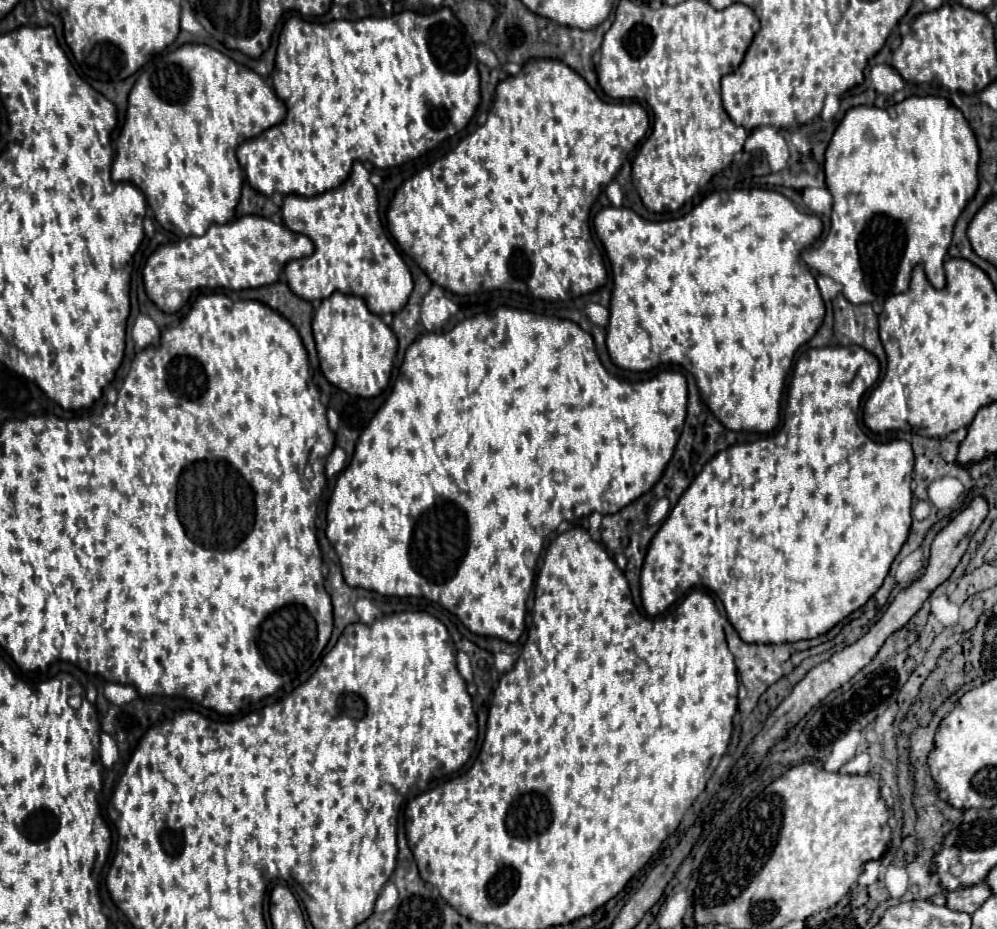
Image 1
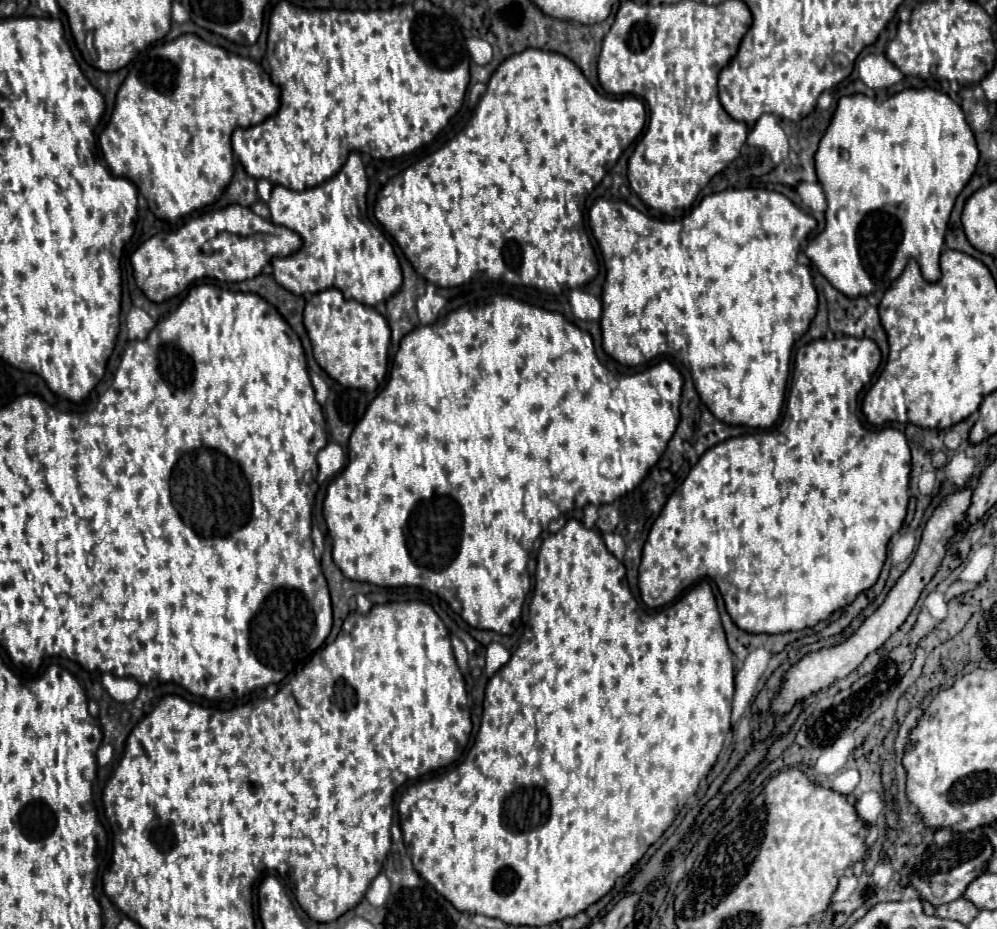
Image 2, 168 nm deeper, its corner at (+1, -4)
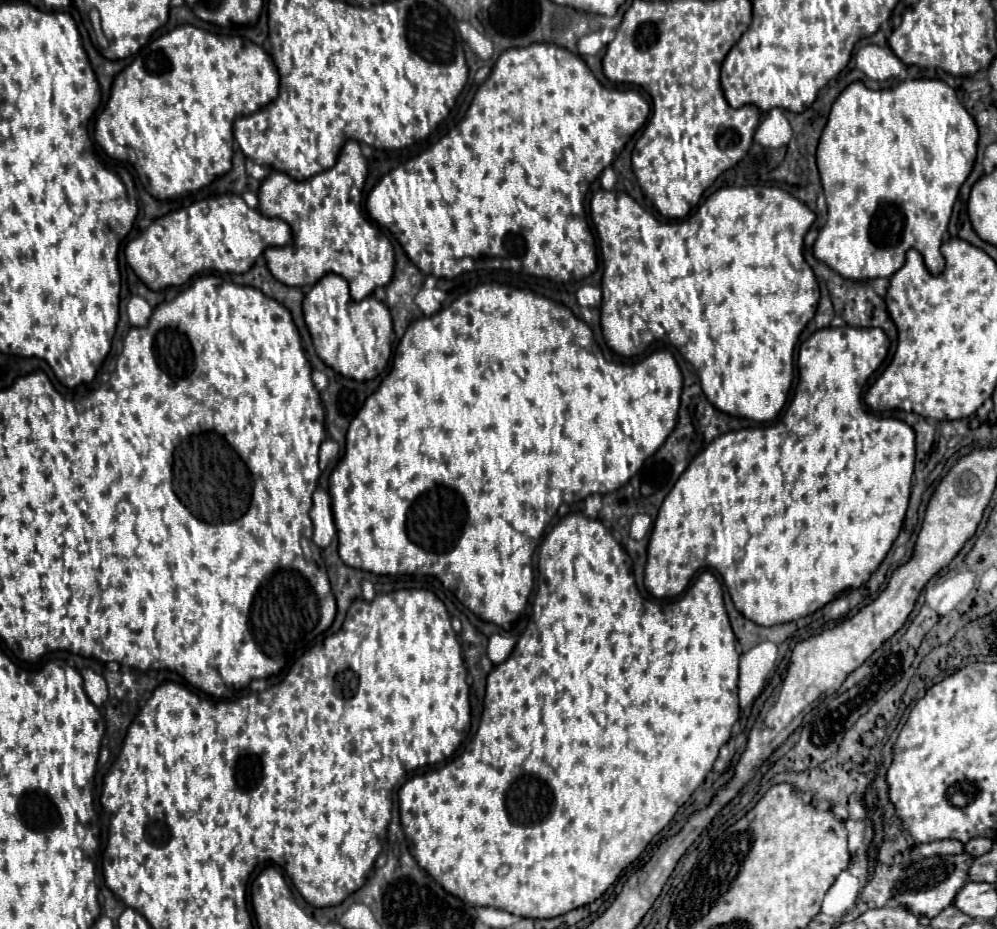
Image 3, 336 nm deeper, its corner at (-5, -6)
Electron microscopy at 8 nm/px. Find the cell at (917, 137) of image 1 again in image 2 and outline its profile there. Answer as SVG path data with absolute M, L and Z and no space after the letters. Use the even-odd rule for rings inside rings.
M933 88L903 90L881 104L863 94L843 96L815 154L817 178L829 204L827 226L805 248L805 256L845 296L885 292L903 274L911 258L919 260L927 282L937 282L949 216L957 196L971 180L977 160L979 150L963 110L943 92Z

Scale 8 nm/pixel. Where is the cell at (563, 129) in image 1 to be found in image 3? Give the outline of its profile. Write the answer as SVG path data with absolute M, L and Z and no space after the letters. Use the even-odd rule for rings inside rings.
M535 42L533 46L505 50L497 58L491 74L477 88L473 102L469 110L465 112L465 118L455 128L451 128L443 138L439 138L433 146L429 146L425 152L407 160L395 170L387 172L369 192L365 208L375 222L385 226L387 230L393 230L393 236L399 240L399 244L403 246L411 262L425 274L431 274L437 278L455 278L463 272L475 270L477 260L493 256L493 258L505 260L511 270L523 270L527 274L541 276L541 278L553 278L559 282L581 280L589 276L591 272L595 272L597 268L596 241L585 220L585 212L583 212L583 198L585 198L587 186L617 158L617 154L627 144L627 140L646 124L650 113L649 103L637 90L617 90L617 88L601 86L599 80L593 76L593 72L587 68L585 60L561 46L553 46L547 42Z

